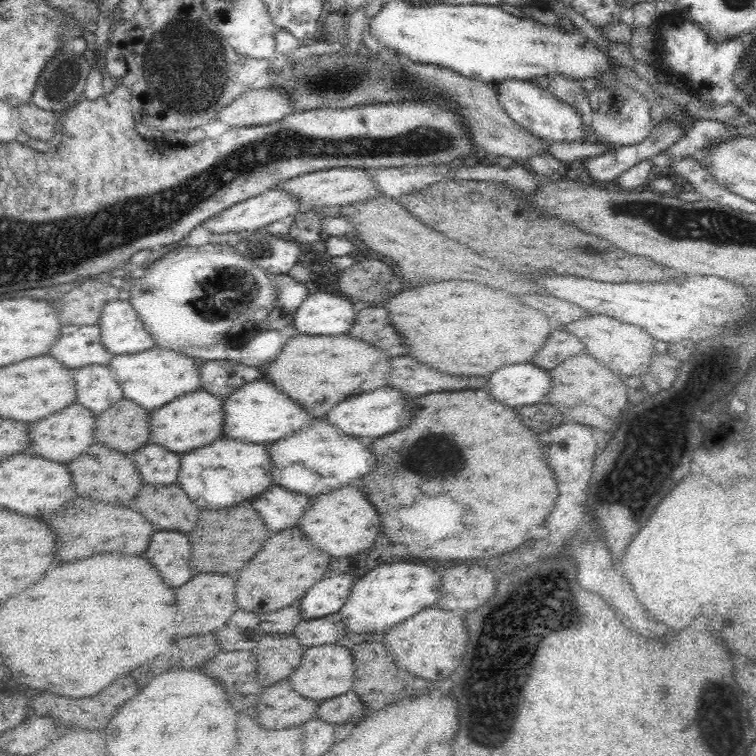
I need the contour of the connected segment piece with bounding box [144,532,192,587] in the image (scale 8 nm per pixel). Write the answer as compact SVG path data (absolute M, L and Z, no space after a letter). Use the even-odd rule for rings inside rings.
M156 532L152 542L148 544L148 550L144 552L144 558L156 570L160 570L165 584L169 587L179 587L192 577L192 574L188 574L184 582L168 580L172 578L172 572L176 570L174 562L190 558L190 542L188 542L188 536L184 536L182 532Z

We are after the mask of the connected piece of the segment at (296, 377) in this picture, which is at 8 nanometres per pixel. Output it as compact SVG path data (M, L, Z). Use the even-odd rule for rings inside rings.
M294 336L276 360L270 360L264 366L266 368L261 368L266 374L264 380L270 380L278 390L284 390L292 402L300 402L314 418L324 416L344 398L384 386L384 380L390 374L386 352L350 336Z

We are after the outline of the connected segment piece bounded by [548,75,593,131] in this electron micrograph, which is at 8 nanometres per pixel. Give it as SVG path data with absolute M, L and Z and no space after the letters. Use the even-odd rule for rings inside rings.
M560 75L550 77L548 90L562 102L568 103L581 118L583 129L591 131L593 112L590 106L590 93L582 86L582 80L572 80Z

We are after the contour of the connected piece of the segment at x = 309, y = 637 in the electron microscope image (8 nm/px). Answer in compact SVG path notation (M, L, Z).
M340 613L322 618L299 622L293 630L293 636L306 647L322 646L338 642L346 632L346 625Z

